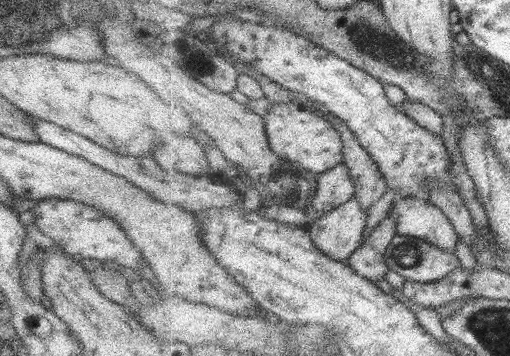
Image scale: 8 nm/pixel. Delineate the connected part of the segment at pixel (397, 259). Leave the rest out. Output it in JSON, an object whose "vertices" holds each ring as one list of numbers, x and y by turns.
{"vertices":[[396,235,386,253,388,266,405,280,436,282,461,266,456,253,442,250,426,239]]}

